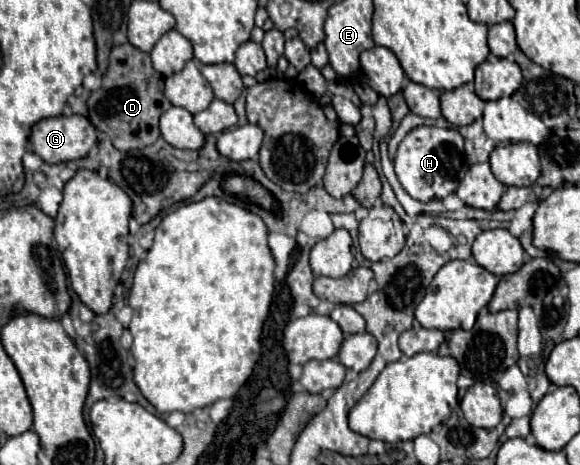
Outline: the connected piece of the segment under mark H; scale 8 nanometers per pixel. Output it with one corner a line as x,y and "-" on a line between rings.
415,127
401,141
397,155
393,159
395,173
403,189
413,199
423,203
431,199
445,199
447,195
455,193
463,163
465,163
465,149
463,149
461,133
443,127

